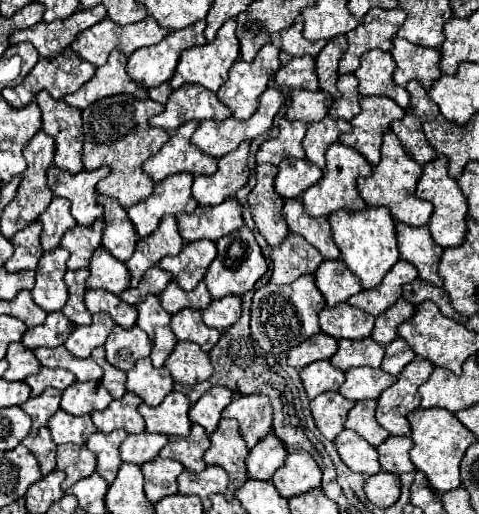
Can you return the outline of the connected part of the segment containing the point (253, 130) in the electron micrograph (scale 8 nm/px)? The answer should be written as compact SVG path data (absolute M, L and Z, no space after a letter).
M268 87L268 89L262 93L262 97L260 97L260 107L258 107L258 111L256 111L250 119L246 119L246 121L238 121L238 119L234 119L234 117L228 117L228 119L224 119L224 121L206 119L206 121L200 123L200 127L198 127L196 133L192 135L192 143L194 143L198 149L202 149L204 153L212 155L212 157L222 157L222 155L226 155L228 151L234 151L242 141L254 139L254 137L266 133L266 131L272 127L272 119L274 119L274 115L278 113L278 109L282 107L282 103L284 103L284 93L278 91L278 89L274 89L274 87Z

